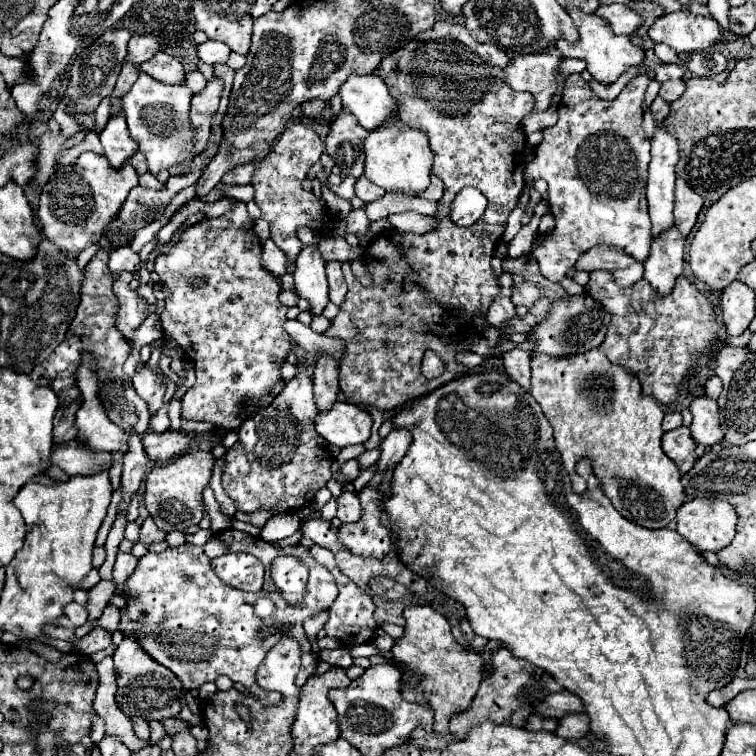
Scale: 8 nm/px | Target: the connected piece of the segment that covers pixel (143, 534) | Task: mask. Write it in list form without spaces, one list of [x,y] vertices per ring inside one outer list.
[[[146,517],[142,523],[142,531],[140,531],[140,543],[144,543],[144,545],[146,543],[160,543],[160,541],[164,541],[164,537],[166,537],[166,533],[160,531],[156,527],[156,523],[152,523],[152,517]]]

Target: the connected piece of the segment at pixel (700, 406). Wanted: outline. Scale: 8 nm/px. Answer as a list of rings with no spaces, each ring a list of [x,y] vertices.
[[[708,395],[696,397],[690,405],[690,411],[694,415],[690,429],[696,443],[712,447],[724,439],[724,433],[720,429],[720,419],[718,419],[718,405],[714,399],[710,399]]]

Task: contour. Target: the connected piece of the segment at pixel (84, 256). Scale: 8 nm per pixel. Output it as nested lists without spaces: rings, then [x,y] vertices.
[[[97,244],[91,245],[90,247],[82,251],[82,253],[80,253],[80,255],[78,256],[77,263],[80,267],[82,277],[84,277],[84,268],[88,265],[98,249],[99,246]]]

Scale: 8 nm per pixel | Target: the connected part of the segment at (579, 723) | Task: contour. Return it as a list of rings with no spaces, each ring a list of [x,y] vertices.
[[[572,713],[572,715],[564,715],[558,719],[560,727],[556,727],[556,735],[560,735],[562,739],[570,739],[570,741],[576,741],[576,739],[582,739],[588,729],[590,729],[590,719],[586,713]]]

